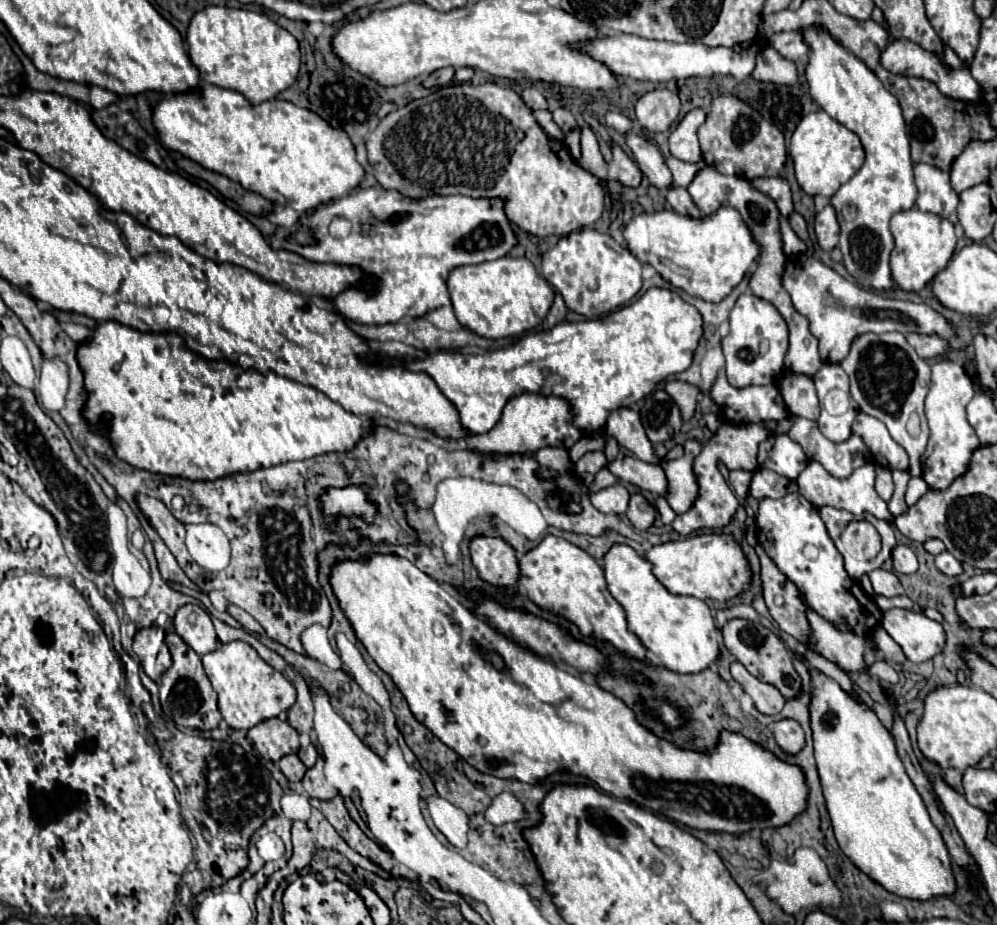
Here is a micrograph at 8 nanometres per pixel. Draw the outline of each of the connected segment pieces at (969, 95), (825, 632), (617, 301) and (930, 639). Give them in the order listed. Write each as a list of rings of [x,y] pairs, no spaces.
[[[896,39],[892,43],[888,43],[888,47],[882,51],[882,67],[886,67],[888,71],[896,73],[896,75],[904,75],[904,77],[922,77],[922,79],[928,79],[932,81],[942,95],[946,97],[952,97],[952,99],[960,99],[960,101],[974,101],[978,103],[980,101],[980,85],[976,83],[976,79],[970,75],[968,67],[960,67],[960,69],[954,69],[954,67],[948,67],[944,63],[942,57],[938,57],[936,53],[930,53],[926,49],[922,49],[920,45],[908,41],[908,39]]]
[[[802,597],[802,603],[806,605],[806,619],[808,619],[808,625],[810,625],[810,635],[808,635],[808,643],[806,647],[812,649],[816,655],[822,655],[824,659],[832,661],[834,665],[838,665],[842,671],[846,673],[868,673],[868,665],[864,661],[864,651],[866,651],[866,639],[860,637],[858,633],[854,631],[840,631],[838,627],[834,627],[828,619],[824,619],[822,615],[818,615]]]
[[[592,229],[566,235],[556,247],[546,251],[542,257],[542,275],[562,293],[570,311],[588,319],[616,311],[642,289],[642,263],[624,245]]]
[[[888,609],[880,623],[886,633],[902,647],[906,659],[924,663],[942,651],[946,635],[940,623],[928,619],[920,611]]]

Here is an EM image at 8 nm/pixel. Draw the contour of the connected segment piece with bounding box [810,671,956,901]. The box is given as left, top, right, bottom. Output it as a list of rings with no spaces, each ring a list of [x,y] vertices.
[[[810,671],[810,675],[810,721],[814,733],[814,755],[818,763],[824,799],[840,849],[860,871],[864,871],[870,879],[874,879],[898,897],[928,901],[936,897],[954,895],[956,879],[948,849],[944,847],[944,839],[932,823],[922,797],[918,795],[916,787],[912,787],[912,781],[908,779],[904,765],[900,763],[892,735],[878,721],[872,709],[868,709],[864,703],[854,701],[848,693],[840,689],[836,681],[832,681],[826,675],[820,675],[820,671]]]

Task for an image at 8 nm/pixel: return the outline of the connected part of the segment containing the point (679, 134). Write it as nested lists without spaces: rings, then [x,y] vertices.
[[[692,109],[684,115],[684,119],[678,123],[678,127],[670,133],[670,153],[688,163],[698,163],[702,161],[702,151],[698,145],[696,129],[704,123],[706,113],[702,109]]]

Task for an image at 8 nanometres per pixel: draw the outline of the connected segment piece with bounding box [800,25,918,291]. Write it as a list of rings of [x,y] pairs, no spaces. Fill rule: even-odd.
[[[812,25],[800,29],[800,33],[804,43],[810,47],[804,75],[814,103],[820,105],[832,119],[854,131],[860,137],[866,153],[864,165],[858,169],[858,173],[830,199],[830,205],[838,213],[844,205],[854,205],[858,211],[852,223],[844,223],[840,219],[838,247],[844,255],[844,267],[864,289],[886,291],[894,283],[890,271],[894,237],[890,235],[888,223],[894,213],[912,207],[918,193],[912,175],[910,141],[906,123],[902,119],[902,109],[896,97],[874,75],[874,71],[868,69],[866,63],[850,53],[842,43],[838,43],[828,31]]]

